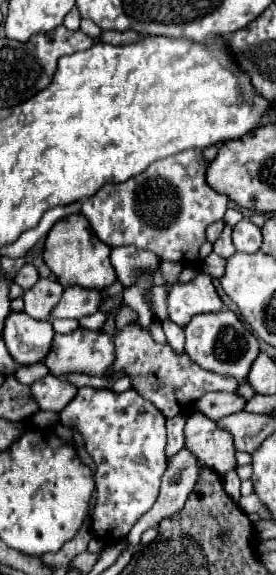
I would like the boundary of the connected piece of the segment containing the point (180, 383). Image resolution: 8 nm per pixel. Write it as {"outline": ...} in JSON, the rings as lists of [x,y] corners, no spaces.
{"outline":[[[115,310],[109,314],[109,320],[103,326],[105,332],[113,332],[113,336],[115,336],[115,348],[117,348],[115,352],[117,354],[115,354],[113,372],[125,370],[125,374],[129,374],[133,378],[133,388],[143,398],[147,398],[149,402],[153,403],[165,418],[179,414],[185,406],[193,404],[195,400],[199,400],[207,392],[237,390],[235,380],[231,380],[229,376],[219,376],[219,374],[199,368],[197,364],[193,364],[189,360],[187,354],[175,354],[169,344],[155,342],[150,332],[143,330],[139,324],[131,324],[129,328],[115,330],[113,328],[115,326],[113,314],[115,314]]]}

